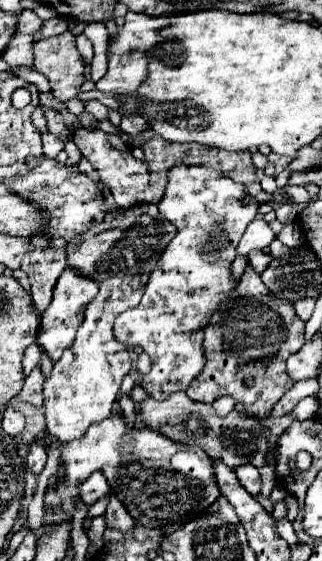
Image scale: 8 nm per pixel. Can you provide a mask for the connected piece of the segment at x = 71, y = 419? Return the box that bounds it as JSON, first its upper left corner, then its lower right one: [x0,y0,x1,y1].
[43,276,143,442]

